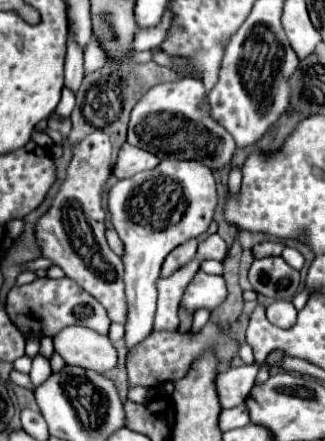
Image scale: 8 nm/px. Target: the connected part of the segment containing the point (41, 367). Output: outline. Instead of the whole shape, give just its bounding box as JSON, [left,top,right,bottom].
[30,353,52,385]

